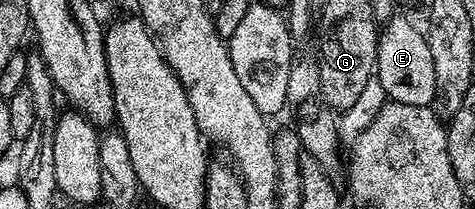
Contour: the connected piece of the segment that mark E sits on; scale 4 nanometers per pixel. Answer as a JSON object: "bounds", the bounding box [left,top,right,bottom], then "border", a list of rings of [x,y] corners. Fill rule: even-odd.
{"bounds":[376,16,438,106],"border":[[[395,16],[381,27],[378,36],[376,76],[387,99],[400,104],[430,106],[438,97],[435,65],[427,35],[417,30],[406,18]]]}

